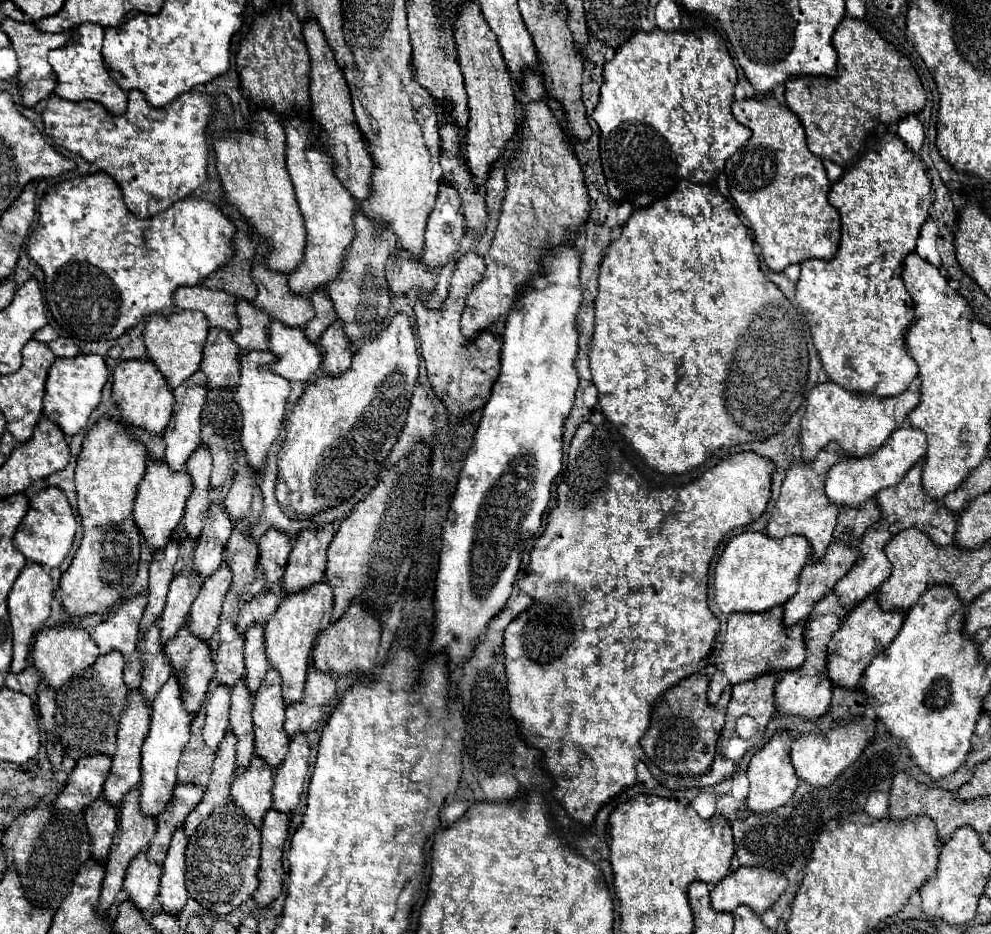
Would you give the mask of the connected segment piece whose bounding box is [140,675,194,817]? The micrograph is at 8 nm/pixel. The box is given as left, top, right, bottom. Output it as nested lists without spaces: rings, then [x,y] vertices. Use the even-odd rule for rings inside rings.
[[[170,675],[168,685],[160,691],[160,697],[152,703],[150,733],[142,745],[142,781],[140,781],[140,809],[146,817],[158,817],[164,813],[166,805],[172,799],[176,787],[176,767],[182,747],[190,737],[190,723],[194,715],[188,713],[180,701],[180,689],[174,675]]]

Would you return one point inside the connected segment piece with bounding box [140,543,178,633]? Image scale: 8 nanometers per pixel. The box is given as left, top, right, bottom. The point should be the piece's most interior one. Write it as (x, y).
(162, 567)

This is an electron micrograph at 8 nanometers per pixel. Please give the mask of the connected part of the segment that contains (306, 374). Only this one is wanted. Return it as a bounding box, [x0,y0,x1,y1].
[270,321,320,381]

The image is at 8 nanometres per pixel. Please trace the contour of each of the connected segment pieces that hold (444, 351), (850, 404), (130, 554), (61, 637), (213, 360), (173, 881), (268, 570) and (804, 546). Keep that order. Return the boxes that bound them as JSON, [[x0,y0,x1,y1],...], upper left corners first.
[[414,253,500,425],[800,381,918,461],[60,417,146,617],[32,625,100,691],[200,329,240,389],[160,829,188,915],[258,529,292,587],[714,531,808,615]]

